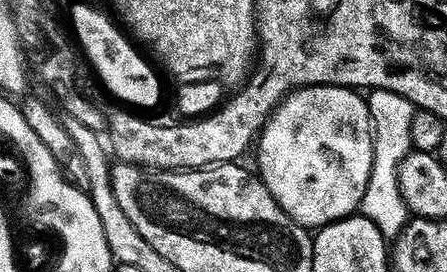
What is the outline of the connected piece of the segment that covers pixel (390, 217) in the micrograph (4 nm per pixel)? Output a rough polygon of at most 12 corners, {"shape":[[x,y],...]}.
{"shape":[[368,97],[373,172],[359,211],[393,241],[411,218],[397,173],[413,151],[411,100]]}

